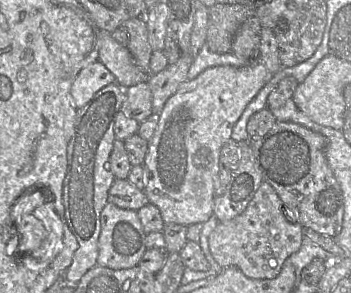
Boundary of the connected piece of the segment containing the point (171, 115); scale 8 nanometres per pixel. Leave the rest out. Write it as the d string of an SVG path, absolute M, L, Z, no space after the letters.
M255 59L241 67L214 66L196 78L185 81L165 103L158 115L158 124L144 159L145 188L148 203L155 205L165 224L190 226L204 224L213 216L214 190L219 173L220 153L231 138L233 128L247 105L273 76L266 66Z

